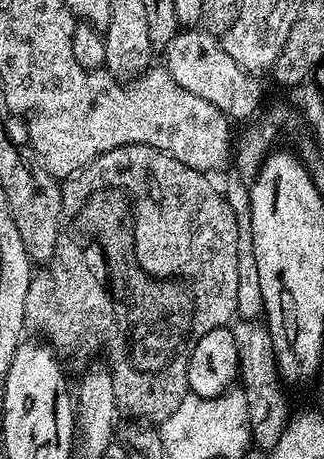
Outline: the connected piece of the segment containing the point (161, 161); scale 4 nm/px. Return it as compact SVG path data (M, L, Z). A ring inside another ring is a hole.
M124 145L112 149L103 155L97 155L82 171L77 171L61 184L62 189L62 229L58 233L54 255L45 269L33 276L26 298L26 323L34 326L41 338L55 352L71 351L74 355L86 359L98 350L106 354L104 360L112 379L112 389L118 402L119 412L131 415L134 419L143 419L143 424L160 425L176 408L188 393L188 365L196 349L196 341L212 329L227 326L236 315L236 285L238 284L238 254L236 241L236 217L228 205L225 194L209 183L201 171L192 169L167 151L161 151L148 145Z

